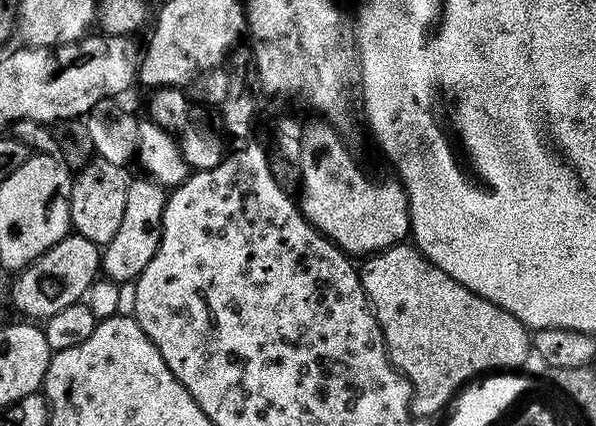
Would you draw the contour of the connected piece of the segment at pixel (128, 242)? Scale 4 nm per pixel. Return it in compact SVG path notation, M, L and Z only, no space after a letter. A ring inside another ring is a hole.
M148 176L142 178L133 177L128 184L126 192L126 212L122 212L122 225L118 232L114 232L114 240L110 240L102 250L102 270L105 275L117 284L131 283L150 264L154 252L160 243L160 220L164 215L164 204L166 201L165 187L155 182Z

